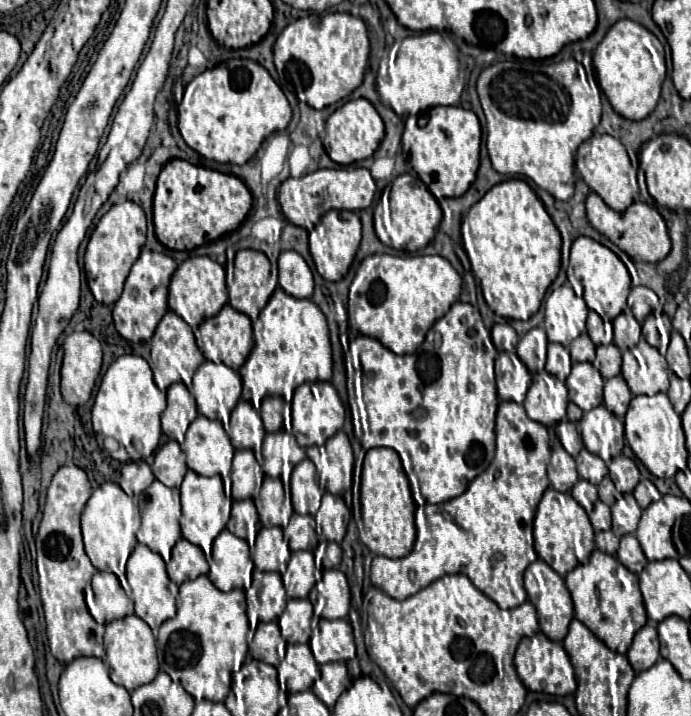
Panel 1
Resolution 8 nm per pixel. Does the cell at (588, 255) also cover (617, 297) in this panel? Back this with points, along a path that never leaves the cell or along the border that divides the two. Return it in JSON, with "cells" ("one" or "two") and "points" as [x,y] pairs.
{"cells":"one","points":[[602,275]]}

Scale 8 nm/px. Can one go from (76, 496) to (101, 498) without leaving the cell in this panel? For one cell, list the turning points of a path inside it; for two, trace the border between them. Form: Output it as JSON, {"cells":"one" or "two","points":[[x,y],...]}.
{"cells":"two","points":[[93,489],[92,495],[88,498],[86,507],[81,515],[81,533],[86,554],[94,568],[97,568],[97,571]]}

